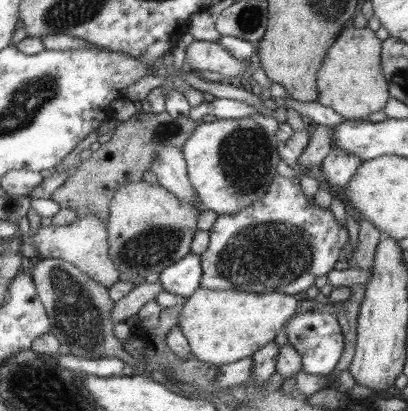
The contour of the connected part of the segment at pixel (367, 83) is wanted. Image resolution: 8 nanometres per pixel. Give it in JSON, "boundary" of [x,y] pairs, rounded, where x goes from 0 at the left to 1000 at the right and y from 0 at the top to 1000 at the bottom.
{"boundary":[[[902,66],[841,73],[779,170],[782,253],[816,263],[855,294],[900,292],[914,273],[934,273],[953,253],[956,197],[936,170],[934,97],[919,83]]]}

